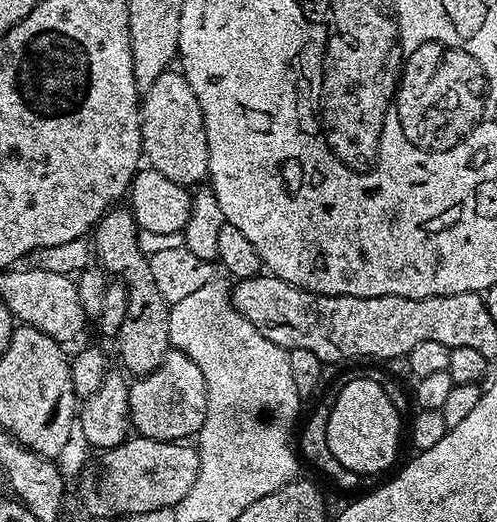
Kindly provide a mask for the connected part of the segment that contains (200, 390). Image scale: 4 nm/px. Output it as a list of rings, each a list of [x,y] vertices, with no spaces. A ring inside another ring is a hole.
[[[170,349],[165,359],[151,373],[129,383],[129,422],[143,437],[176,443],[196,436],[207,413],[207,389],[203,373],[191,357]]]

